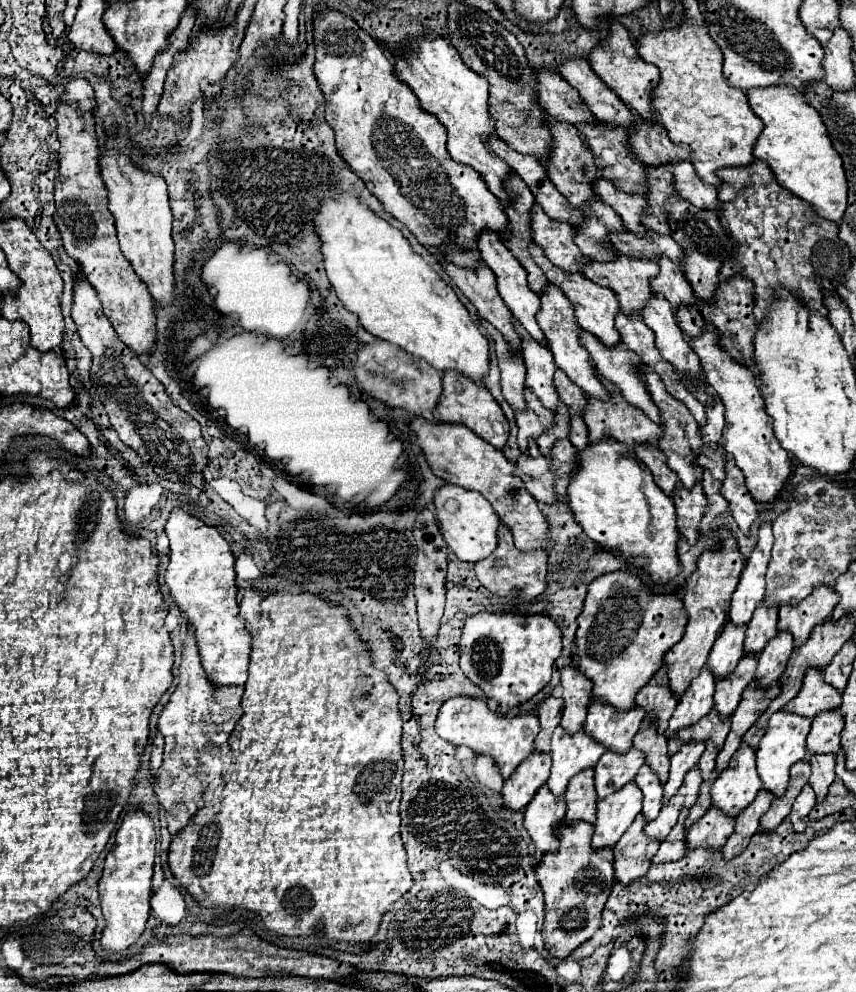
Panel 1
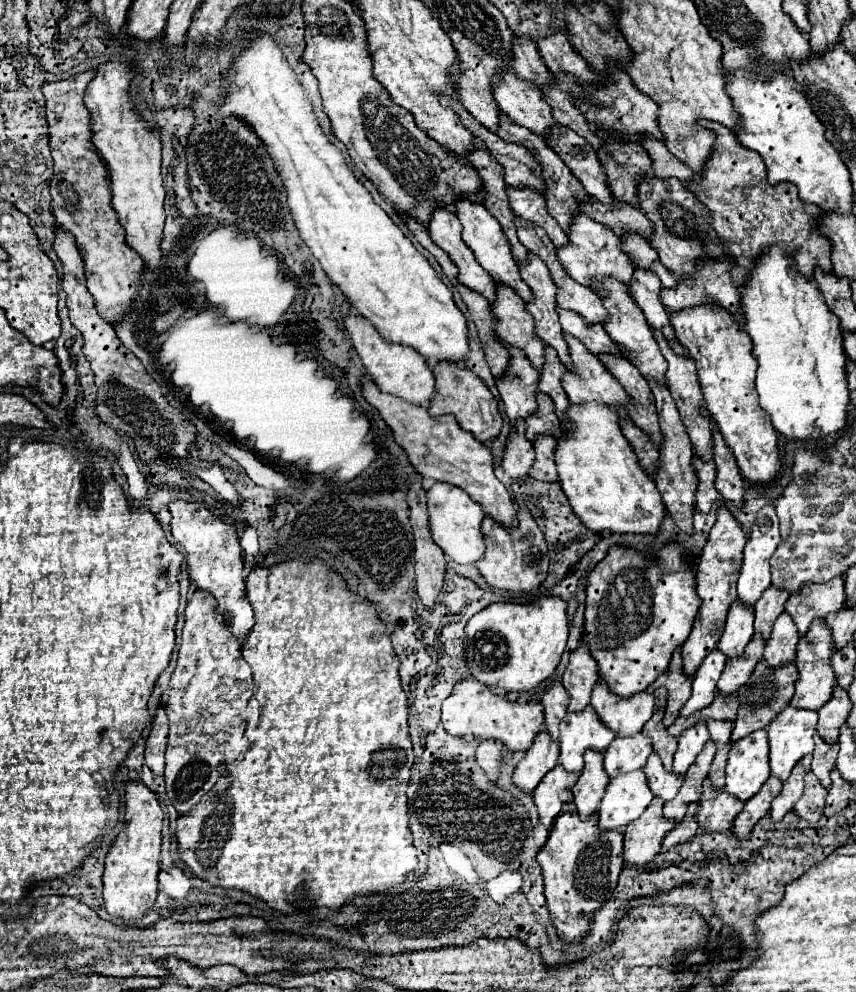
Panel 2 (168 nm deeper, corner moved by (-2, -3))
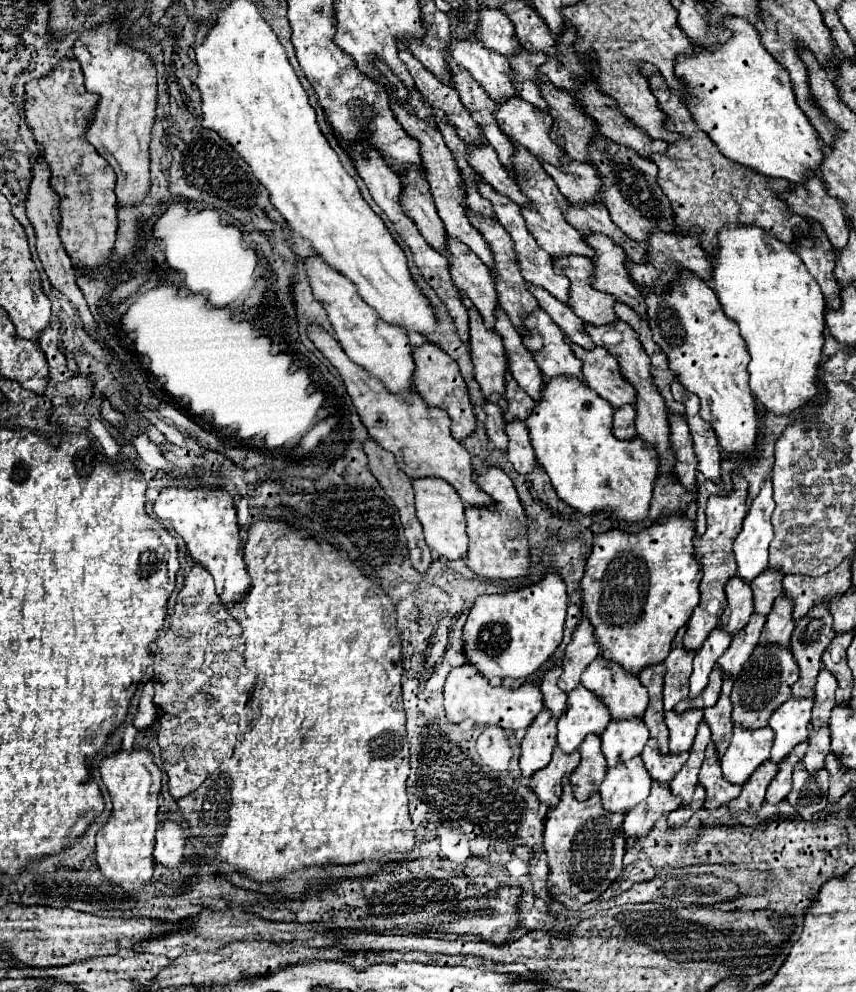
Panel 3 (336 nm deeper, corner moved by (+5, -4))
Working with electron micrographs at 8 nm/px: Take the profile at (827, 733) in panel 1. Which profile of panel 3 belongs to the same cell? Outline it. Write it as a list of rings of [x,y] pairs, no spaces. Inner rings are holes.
[[[823,669],[815,685],[815,705],[813,705],[813,721],[811,721],[813,729],[821,729],[829,725],[831,711],[837,705],[835,691],[837,691],[837,679]]]

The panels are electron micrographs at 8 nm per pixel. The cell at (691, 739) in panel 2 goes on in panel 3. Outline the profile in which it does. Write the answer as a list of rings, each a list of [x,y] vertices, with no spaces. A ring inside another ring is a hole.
[[[695,709],[685,711],[681,715],[677,715],[675,711],[665,713],[665,723],[671,731],[671,739],[669,739],[671,753],[679,755],[679,753],[685,753],[691,749],[701,719],[703,719],[703,711],[695,711]]]

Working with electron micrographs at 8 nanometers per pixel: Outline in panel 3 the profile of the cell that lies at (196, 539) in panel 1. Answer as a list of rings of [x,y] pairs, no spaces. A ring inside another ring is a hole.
[[[167,487],[159,493],[153,509],[155,515],[185,541],[193,563],[201,565],[213,575],[221,601],[227,607],[235,607],[239,601],[243,601],[245,593],[249,591],[249,577],[243,565],[243,537],[237,527],[233,497],[225,491]]]

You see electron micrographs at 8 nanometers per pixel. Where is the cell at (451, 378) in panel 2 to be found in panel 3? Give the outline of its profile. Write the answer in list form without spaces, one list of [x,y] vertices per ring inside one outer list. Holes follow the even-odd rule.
[[[425,343],[421,347],[415,349],[413,353],[413,359],[415,359],[415,373],[413,373],[413,383],[415,383],[415,389],[417,393],[423,397],[423,401],[429,405],[429,407],[439,407],[439,409],[445,409],[447,415],[451,417],[451,435],[457,439],[457,441],[465,441],[477,427],[477,419],[475,419],[475,413],[473,413],[473,405],[471,405],[471,395],[469,395],[469,389],[459,373],[459,367],[457,363],[445,353],[441,351],[437,345],[433,343]]]

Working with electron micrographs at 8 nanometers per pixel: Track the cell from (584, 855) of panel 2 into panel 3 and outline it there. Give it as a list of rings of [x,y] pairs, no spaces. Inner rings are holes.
[[[563,779],[563,795],[559,805],[547,813],[543,845],[549,863],[549,897],[565,905],[569,911],[579,911],[583,905],[595,901],[603,895],[603,891],[619,877],[621,873],[621,859],[625,855],[625,837],[623,837],[623,813],[607,813],[601,807],[599,793],[591,795],[587,801],[577,801],[571,793],[569,779]]]

